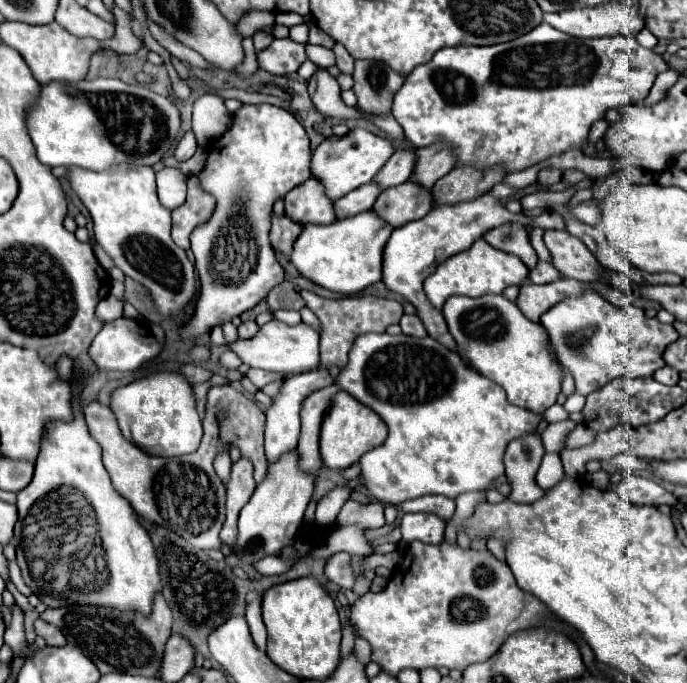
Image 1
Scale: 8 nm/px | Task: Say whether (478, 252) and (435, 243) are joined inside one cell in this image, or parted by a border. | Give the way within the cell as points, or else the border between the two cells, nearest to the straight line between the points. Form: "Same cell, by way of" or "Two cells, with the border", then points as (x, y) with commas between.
Two cells, with the border (425, 282), (426, 278), (429, 278), (430, 274), (436, 271), (439, 263), (445, 262), (448, 258), (467, 250), (476, 240), (483, 239)

